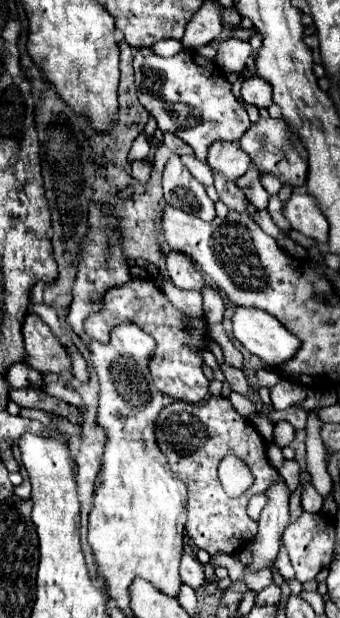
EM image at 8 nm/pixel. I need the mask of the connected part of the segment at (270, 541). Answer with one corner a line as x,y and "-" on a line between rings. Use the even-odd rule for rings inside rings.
280,478
276,484
272,484
272,488
268,488
268,492
264,492
268,502
260,514
260,528
256,538
252,540
250,548
252,548
252,570
260,570
260,568
272,568
276,554
278,554
278,546
280,546
280,536
286,528
286,522
290,520
288,514
288,498
290,498
290,490
288,484
284,482
284,478

